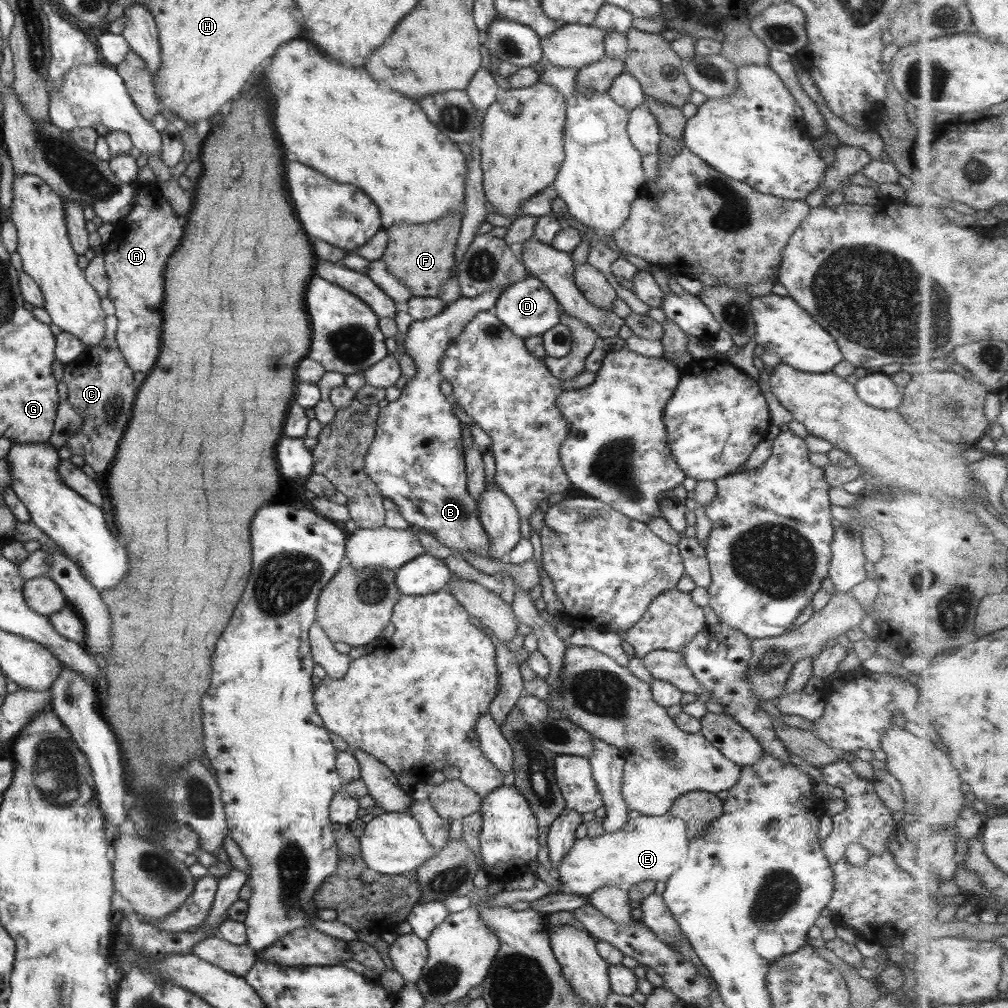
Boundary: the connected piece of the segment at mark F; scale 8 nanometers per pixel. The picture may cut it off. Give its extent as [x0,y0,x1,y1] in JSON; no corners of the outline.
[380,212,462,297]

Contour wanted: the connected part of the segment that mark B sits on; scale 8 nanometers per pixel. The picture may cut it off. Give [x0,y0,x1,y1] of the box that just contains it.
[364,289,501,558]

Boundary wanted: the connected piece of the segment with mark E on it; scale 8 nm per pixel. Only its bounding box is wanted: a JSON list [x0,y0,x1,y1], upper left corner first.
[558,813,688,897]

